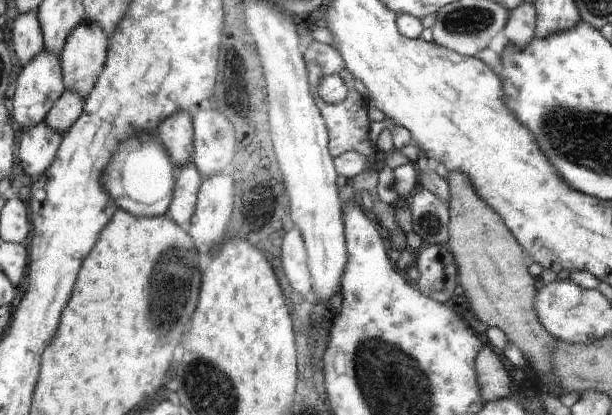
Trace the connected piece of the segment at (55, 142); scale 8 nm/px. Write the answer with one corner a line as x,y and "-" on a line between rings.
45,121
31,126
20,140
18,164
22,172
34,182
53,164
61,144
61,134
51,130

